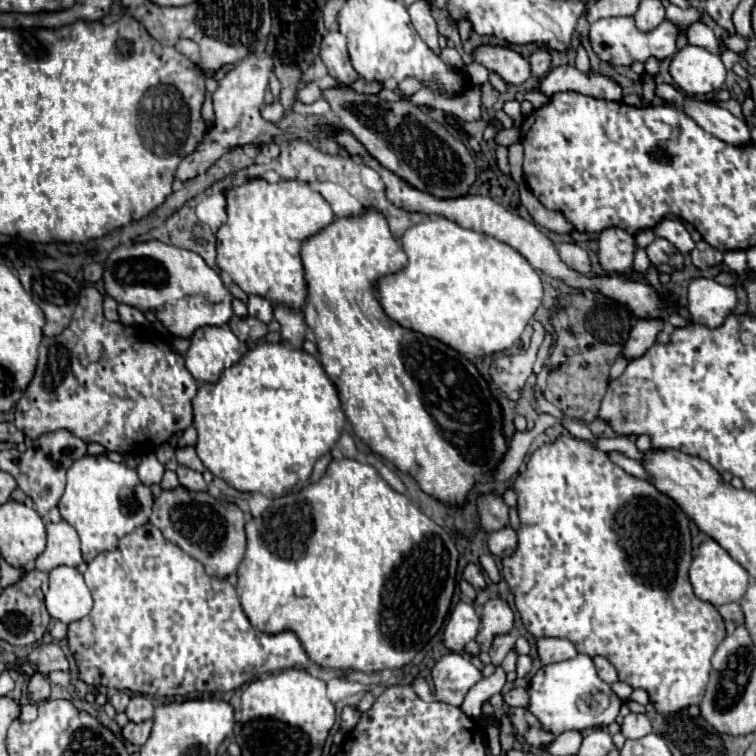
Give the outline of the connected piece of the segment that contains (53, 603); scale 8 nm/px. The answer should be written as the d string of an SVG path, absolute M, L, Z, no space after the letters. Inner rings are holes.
M56 567L50 571L50 589L45 595L45 605L54 619L66 625L90 613L90 589L76 567Z

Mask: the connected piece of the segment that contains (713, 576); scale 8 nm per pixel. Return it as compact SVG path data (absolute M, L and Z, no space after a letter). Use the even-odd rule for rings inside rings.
M706 539L706 541L700 543L698 555L692 559L692 565L690 565L690 583L694 587L694 593L702 601L708 601L714 607L720 607L724 603L740 601L744 597L744 591L746 591L746 587L750 583L750 575L714 539Z

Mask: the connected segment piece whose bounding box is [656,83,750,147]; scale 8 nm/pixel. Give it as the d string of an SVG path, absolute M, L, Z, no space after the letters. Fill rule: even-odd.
M666 83L656 87L656 95L666 103L684 107L686 115L692 117L704 131L716 135L718 139L724 139L724 143L728 145L740 147L740 143L748 143L750 139L750 127L746 125L746 121L740 117L734 117L728 109L722 109L714 103L704 103L704 101L686 97L676 87Z

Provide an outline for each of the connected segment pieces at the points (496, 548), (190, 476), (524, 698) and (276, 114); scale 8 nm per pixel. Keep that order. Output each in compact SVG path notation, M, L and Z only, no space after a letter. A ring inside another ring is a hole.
M512 527L492 531L488 537L488 549L496 557L510 557L516 551L516 547L518 547L518 539L516 539L516 533L512 531Z
M180 465L176 469L176 475L180 479L180 485L184 485L186 489L190 489L190 491L206 491L206 483L202 479L202 473L198 473L198 471L190 469L190 467Z
M514 687L504 693L504 703L510 707L526 707L528 705L528 693L524 687Z
M270 103L262 109L262 117L266 121L272 121L272 123L278 123L282 117L284 117L284 107L280 103Z

